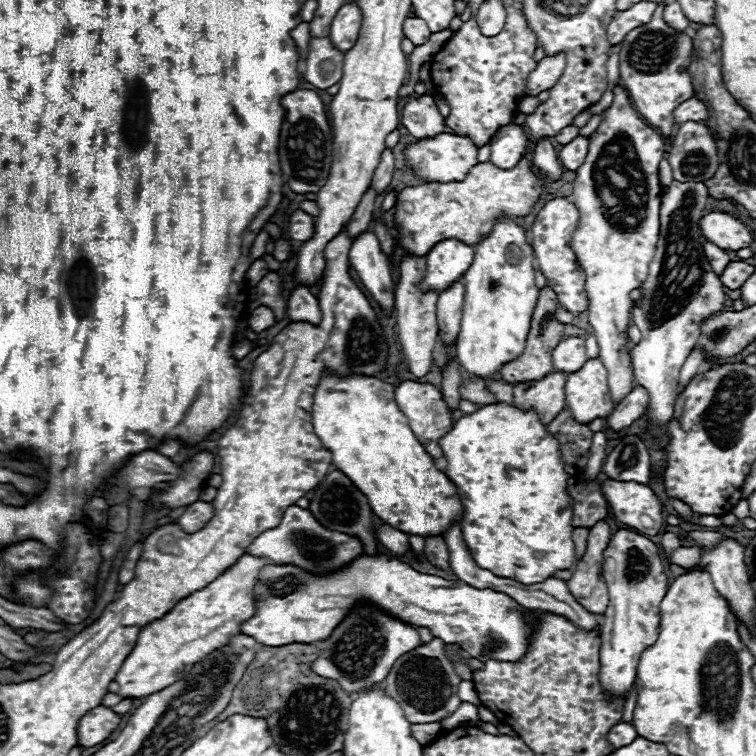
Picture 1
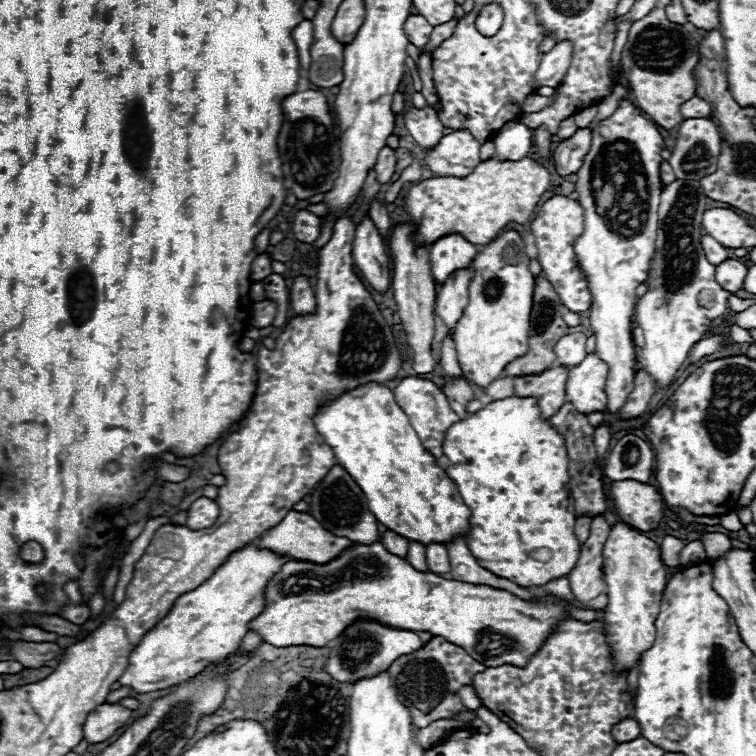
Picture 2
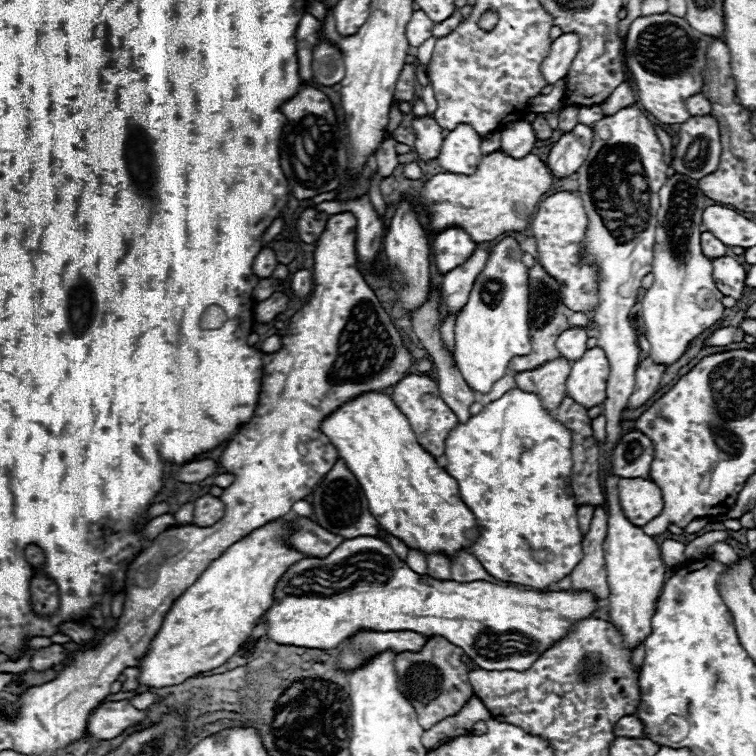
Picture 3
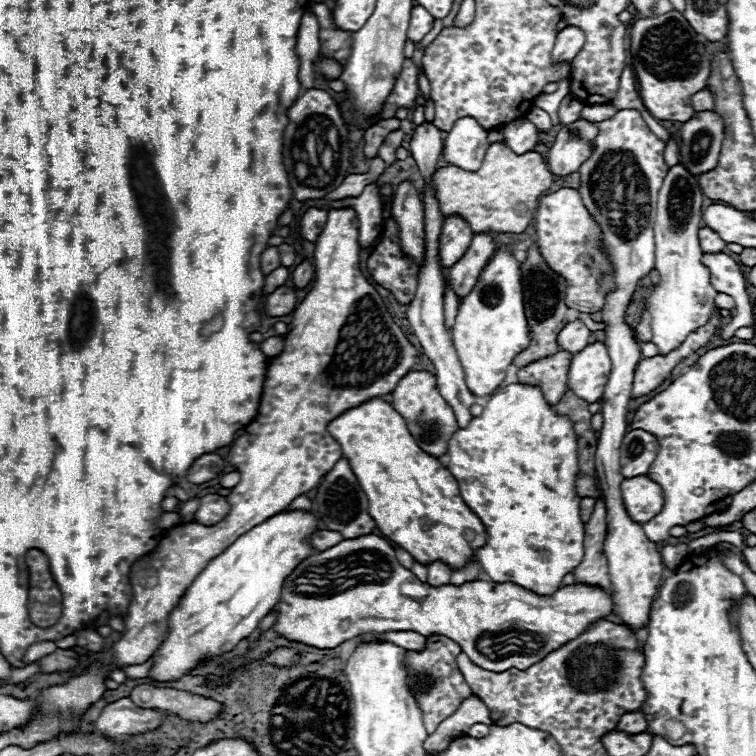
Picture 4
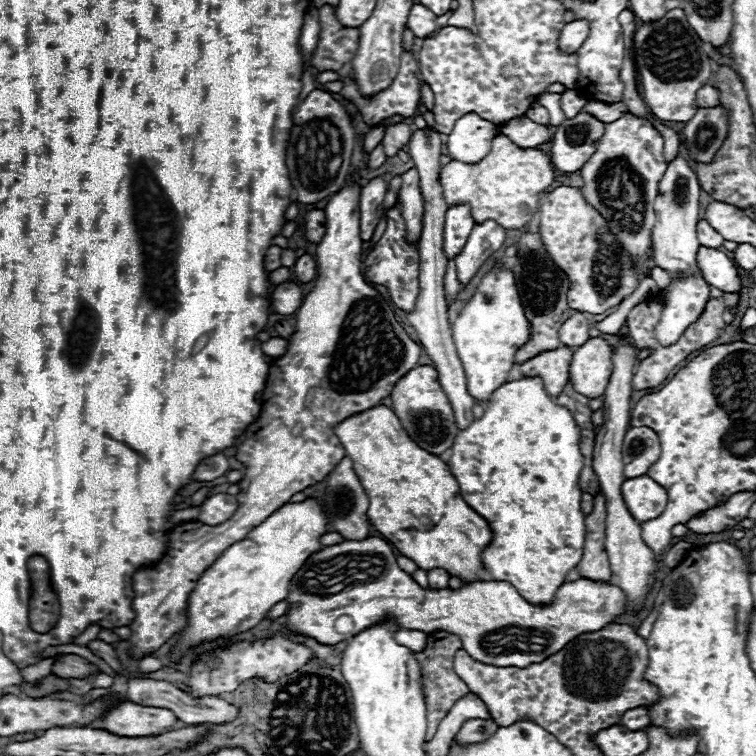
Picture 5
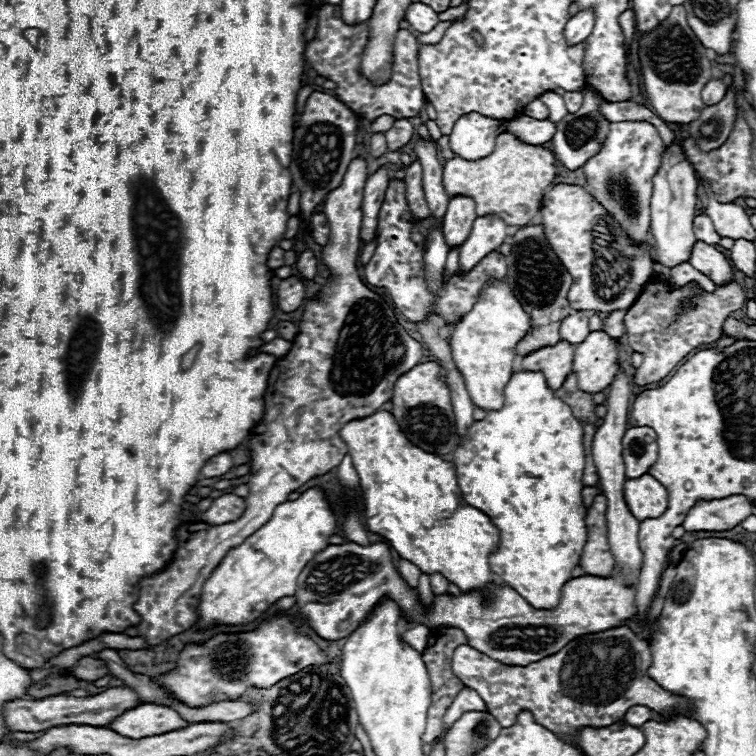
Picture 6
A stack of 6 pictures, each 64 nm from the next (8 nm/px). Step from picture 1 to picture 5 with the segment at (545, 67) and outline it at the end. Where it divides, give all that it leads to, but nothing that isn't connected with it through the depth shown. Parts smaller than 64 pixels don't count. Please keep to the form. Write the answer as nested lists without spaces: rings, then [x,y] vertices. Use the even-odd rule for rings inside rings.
[[[572,20],[572,22],[564,24],[564,28],[560,32],[560,48],[568,54],[576,52],[584,44],[588,30],[590,30],[588,20]]]

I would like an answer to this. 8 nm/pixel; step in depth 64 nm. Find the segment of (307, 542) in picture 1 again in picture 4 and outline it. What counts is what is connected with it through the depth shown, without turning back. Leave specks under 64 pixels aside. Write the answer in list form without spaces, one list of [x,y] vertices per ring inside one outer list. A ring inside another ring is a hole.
[[[318,530],[318,532],[314,532],[314,536],[312,536],[312,544],[314,544],[314,548],[316,550],[326,550],[326,548],[330,548],[330,546],[336,546],[338,542],[342,542],[344,538],[342,538],[342,534],[340,532],[330,532],[330,530]]]

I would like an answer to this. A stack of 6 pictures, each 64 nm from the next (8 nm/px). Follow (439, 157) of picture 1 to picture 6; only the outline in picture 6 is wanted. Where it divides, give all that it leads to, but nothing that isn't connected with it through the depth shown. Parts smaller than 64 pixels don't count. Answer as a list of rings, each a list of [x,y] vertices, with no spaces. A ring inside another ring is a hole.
[[[478,112],[464,114],[456,120],[450,134],[450,150],[464,160],[480,160],[492,154],[496,136],[506,130],[506,120],[482,116]]]

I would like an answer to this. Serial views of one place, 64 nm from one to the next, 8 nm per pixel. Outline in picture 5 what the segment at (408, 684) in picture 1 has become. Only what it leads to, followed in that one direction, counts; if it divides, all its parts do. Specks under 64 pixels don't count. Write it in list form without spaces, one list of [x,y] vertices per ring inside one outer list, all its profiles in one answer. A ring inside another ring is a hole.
[[[432,632],[428,636],[428,644],[422,652],[416,654],[422,672],[424,672],[424,692],[426,692],[426,720],[428,720],[428,730],[426,730],[426,740],[432,740],[436,734],[436,728],[440,724],[440,720],[448,714],[448,710],[454,706],[454,702],[458,698],[464,696],[466,692],[466,684],[456,676],[452,662],[454,662],[454,654],[456,650],[462,648],[462,642],[458,640],[458,636],[448,634],[448,632]]]

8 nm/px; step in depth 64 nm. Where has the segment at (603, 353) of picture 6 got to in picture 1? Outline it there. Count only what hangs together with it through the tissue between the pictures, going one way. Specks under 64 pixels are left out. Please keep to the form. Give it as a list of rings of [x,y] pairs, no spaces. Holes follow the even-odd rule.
[[[598,358],[586,360],[578,372],[568,374],[566,406],[572,410],[578,422],[606,418],[614,410],[608,392],[606,368]]]

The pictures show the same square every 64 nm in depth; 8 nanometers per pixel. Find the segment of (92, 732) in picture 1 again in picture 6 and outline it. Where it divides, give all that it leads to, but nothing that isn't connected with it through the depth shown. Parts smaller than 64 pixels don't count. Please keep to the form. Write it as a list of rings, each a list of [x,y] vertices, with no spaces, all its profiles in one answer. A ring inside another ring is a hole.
[[[142,704],[118,716],[110,722],[110,728],[128,738],[144,738],[144,736],[158,736],[172,730],[188,728],[190,722],[182,720],[182,716],[170,706],[158,704]]]

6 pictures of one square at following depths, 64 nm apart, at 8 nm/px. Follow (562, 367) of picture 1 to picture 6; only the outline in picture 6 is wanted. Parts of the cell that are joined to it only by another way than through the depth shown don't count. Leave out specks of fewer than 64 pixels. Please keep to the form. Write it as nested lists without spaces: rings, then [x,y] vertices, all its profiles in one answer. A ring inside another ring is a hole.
[[[578,310],[570,316],[566,316],[560,324],[560,338],[568,340],[570,344],[584,342],[586,336],[590,334],[588,318],[590,318],[590,312],[586,312],[586,310]]]

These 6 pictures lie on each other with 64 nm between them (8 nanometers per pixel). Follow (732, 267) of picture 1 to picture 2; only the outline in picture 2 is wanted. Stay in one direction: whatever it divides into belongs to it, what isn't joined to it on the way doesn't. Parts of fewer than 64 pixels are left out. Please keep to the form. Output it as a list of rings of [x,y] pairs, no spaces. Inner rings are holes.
[[[728,258],[716,266],[716,280],[728,292],[738,292],[742,288],[746,274],[748,274],[748,268],[738,260]]]

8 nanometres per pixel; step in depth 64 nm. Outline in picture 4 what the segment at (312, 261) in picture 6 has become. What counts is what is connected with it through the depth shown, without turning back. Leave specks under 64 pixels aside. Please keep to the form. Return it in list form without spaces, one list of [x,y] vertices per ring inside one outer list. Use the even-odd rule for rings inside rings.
[[[308,260],[300,262],[300,264],[294,268],[294,272],[292,272],[292,282],[294,282],[296,288],[308,286],[312,278],[314,278],[314,266],[312,266],[312,262],[308,262]]]

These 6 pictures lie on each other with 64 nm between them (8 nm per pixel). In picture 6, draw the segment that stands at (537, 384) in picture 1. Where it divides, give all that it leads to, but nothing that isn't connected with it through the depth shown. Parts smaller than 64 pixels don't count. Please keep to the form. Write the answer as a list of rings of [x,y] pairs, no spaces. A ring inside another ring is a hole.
[[[560,340],[554,346],[538,348],[538,352],[530,352],[524,356],[522,368],[524,370],[540,370],[546,376],[546,382],[552,390],[558,390],[566,376],[572,372],[574,360],[574,346],[566,340]]]

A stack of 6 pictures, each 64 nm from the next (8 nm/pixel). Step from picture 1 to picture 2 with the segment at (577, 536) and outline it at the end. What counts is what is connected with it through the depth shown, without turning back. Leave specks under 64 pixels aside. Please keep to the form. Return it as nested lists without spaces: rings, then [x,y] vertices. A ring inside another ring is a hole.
[[[580,516],[578,520],[576,520],[576,536],[578,536],[578,540],[580,540],[580,544],[588,538],[588,534],[590,534],[590,516]]]

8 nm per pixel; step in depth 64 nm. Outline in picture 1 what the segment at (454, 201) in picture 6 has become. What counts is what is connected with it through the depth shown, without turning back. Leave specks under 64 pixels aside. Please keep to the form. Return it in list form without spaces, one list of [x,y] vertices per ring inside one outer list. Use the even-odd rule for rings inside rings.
[[[442,240],[426,254],[426,278],[422,288],[442,292],[472,264],[474,248],[460,240]]]

